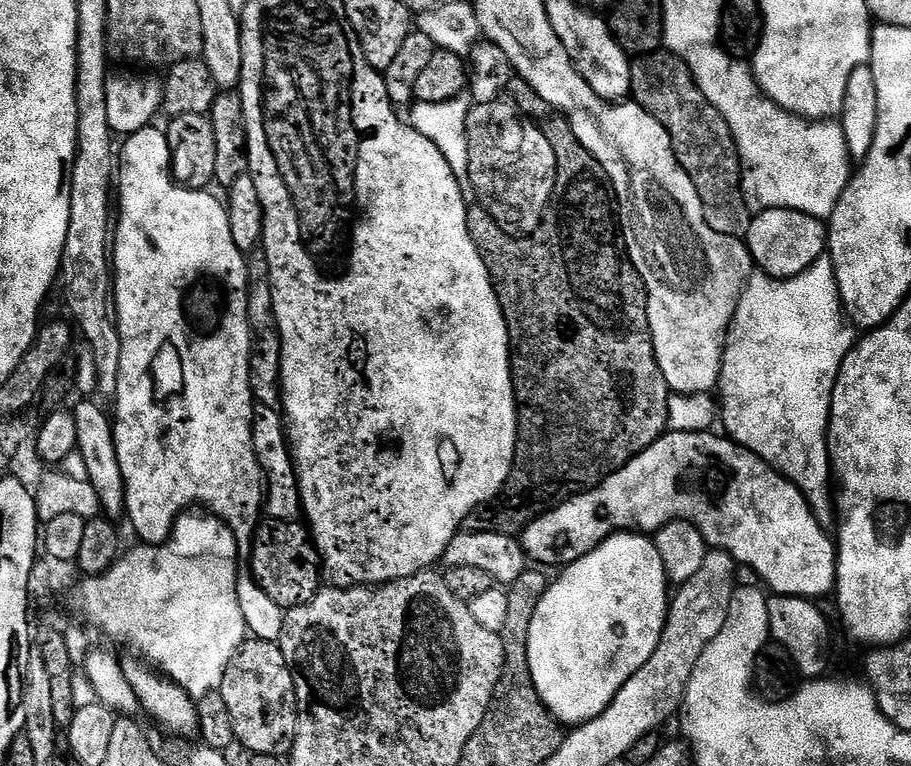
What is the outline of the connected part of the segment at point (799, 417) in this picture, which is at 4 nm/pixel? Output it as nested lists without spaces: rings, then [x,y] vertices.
[[[816,266],[807,268],[802,274],[792,276],[790,282],[752,280],[746,285],[728,327],[716,381],[720,394],[720,424],[722,420],[725,435],[758,454],[794,482],[802,489],[813,510],[820,510],[828,504],[832,395],[841,368],[858,344],[855,330],[848,328],[844,321],[846,308],[842,303],[842,288],[836,285],[830,273],[820,270]]]

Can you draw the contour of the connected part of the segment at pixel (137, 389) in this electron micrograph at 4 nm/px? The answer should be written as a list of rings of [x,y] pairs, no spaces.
[[[128,138],[124,144],[124,153],[119,153],[118,156],[118,182],[120,178],[120,225],[115,225],[114,228],[114,247],[110,252],[110,260],[114,265],[114,298],[116,294],[116,308],[114,304],[114,324],[118,329],[118,359],[120,358],[120,377],[116,380],[116,416],[114,412],[114,427],[112,429],[112,437],[116,440],[116,453],[118,454],[118,462],[125,470],[132,470],[132,468],[144,468],[144,472],[140,472],[136,476],[136,485],[131,485],[131,495],[126,500],[126,516],[127,519],[134,526],[137,537],[144,544],[162,544],[165,540],[169,539],[170,533],[174,528],[174,521],[182,513],[189,511],[192,506],[206,506],[209,511],[219,514],[220,518],[225,521],[228,527],[235,533],[237,541],[242,544],[249,543],[253,534],[255,533],[255,526],[252,522],[252,508],[253,506],[259,507],[263,503],[263,497],[261,492],[262,486],[262,468],[257,462],[255,450],[253,448],[253,405],[254,395],[252,393],[250,382],[250,358],[253,349],[254,335],[251,328],[251,324],[248,321],[248,303],[250,299],[250,292],[248,292],[248,264],[244,261],[245,253],[235,244],[234,238],[231,236],[231,226],[228,221],[228,209],[216,196],[211,196],[208,190],[201,190],[198,188],[188,188],[181,184],[175,183],[171,175],[165,174],[160,176],[163,172],[166,172],[166,164],[160,161],[160,152],[156,148],[148,148],[148,144],[144,140],[136,140],[140,138]]]

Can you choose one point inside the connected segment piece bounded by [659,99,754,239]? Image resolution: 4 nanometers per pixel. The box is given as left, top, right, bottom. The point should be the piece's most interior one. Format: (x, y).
(718, 178)

